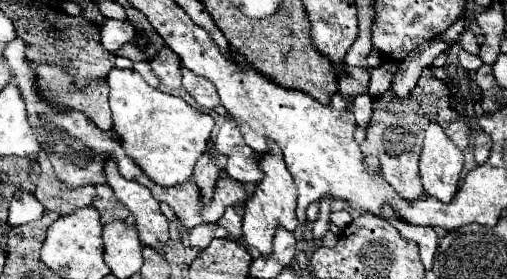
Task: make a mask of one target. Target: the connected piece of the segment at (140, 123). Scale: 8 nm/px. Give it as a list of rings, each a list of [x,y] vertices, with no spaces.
[[[112,69],[108,73],[110,85],[110,109],[114,119],[114,133],[120,137],[122,147],[138,167],[162,187],[184,183],[192,177],[198,157],[206,151],[214,119],[190,107],[182,97],[164,93],[150,87],[132,69]]]

